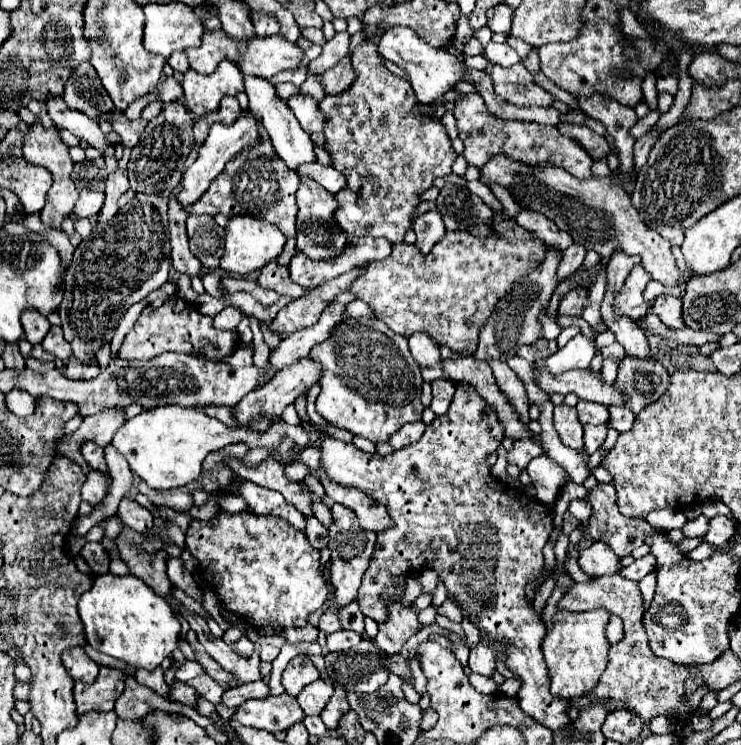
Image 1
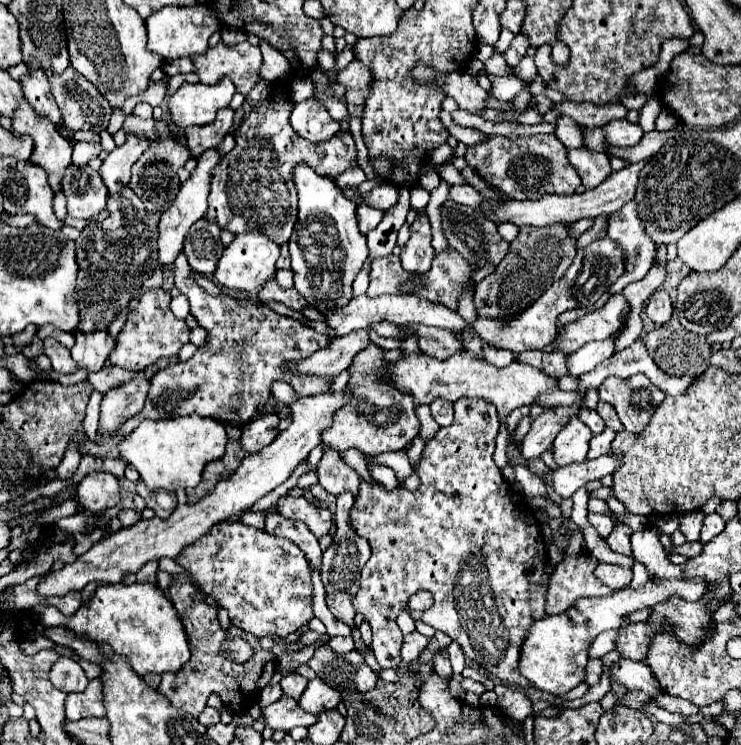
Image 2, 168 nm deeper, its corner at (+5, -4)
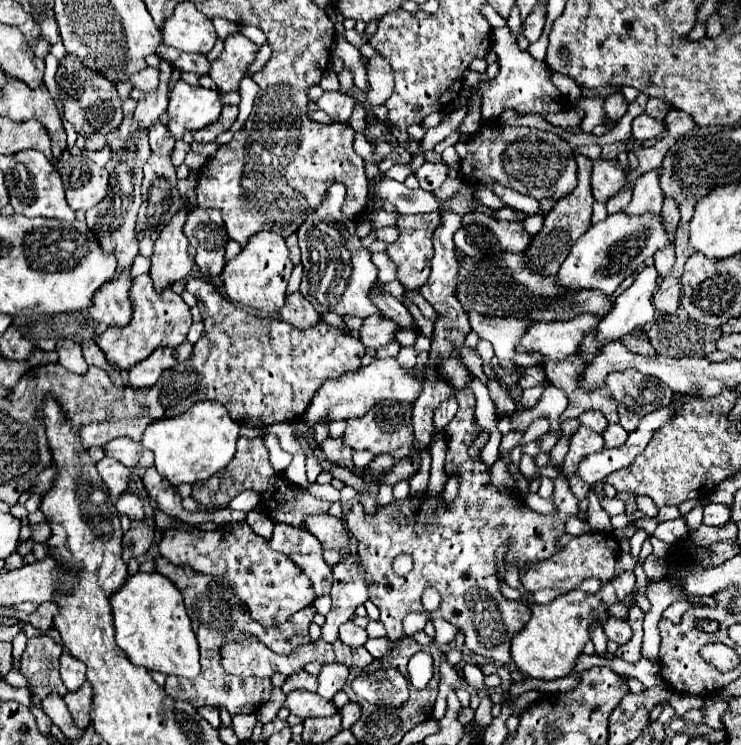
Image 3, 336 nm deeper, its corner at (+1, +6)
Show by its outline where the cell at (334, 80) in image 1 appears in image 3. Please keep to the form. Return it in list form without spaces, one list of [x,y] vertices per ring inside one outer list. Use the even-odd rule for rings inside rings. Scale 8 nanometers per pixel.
[[[375,56],[367,64],[369,74],[369,104],[379,106],[385,104],[385,100],[393,94],[393,68],[383,56]]]

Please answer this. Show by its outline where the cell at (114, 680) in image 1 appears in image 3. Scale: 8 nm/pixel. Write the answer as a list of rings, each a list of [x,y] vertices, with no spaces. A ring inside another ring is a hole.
[[[85,682],[77,692],[67,692],[63,696],[77,728],[87,728],[87,726],[79,726],[79,724],[87,724],[89,722],[89,708],[91,708],[91,698],[93,698],[93,690],[91,686]]]

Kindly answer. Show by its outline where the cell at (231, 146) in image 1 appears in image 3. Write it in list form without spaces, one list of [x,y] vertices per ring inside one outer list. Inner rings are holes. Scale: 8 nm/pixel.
[[[183,208],[173,216],[167,228],[159,234],[155,242],[155,252],[151,256],[151,270],[149,276],[153,280],[153,286],[163,292],[171,284],[183,280],[191,268],[195,266],[195,260],[187,254],[187,238],[183,234],[183,224],[187,220],[187,210]]]

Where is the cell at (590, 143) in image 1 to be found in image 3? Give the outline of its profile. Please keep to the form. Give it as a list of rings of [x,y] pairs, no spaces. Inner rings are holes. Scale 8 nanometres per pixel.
[[[597,160],[593,162],[591,182],[595,200],[607,204],[607,200],[613,198],[625,186],[625,176],[611,160]]]

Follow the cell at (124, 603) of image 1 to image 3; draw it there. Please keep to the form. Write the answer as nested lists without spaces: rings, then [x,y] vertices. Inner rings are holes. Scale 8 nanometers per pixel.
[[[137,572],[111,596],[111,608],[117,628],[115,642],[135,666],[185,678],[195,678],[201,672],[199,644],[191,628],[191,618],[185,610],[181,592],[171,580],[165,580],[165,576],[157,572]]]

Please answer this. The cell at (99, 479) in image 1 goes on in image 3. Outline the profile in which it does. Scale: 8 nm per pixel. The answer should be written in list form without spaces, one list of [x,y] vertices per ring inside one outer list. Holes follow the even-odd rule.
[[[105,456],[101,462],[97,462],[97,470],[99,470],[99,474],[101,474],[107,490],[109,490],[113,496],[121,496],[121,494],[129,488],[133,470],[121,466],[117,460]]]

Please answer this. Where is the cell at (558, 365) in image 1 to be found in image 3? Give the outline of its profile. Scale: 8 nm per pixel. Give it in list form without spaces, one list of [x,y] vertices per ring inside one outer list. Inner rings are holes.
[[[647,266],[635,282],[615,298],[613,310],[607,318],[603,318],[597,326],[597,340],[617,340],[631,332],[637,326],[645,326],[653,320],[653,292],[657,288],[657,270],[655,266]]]

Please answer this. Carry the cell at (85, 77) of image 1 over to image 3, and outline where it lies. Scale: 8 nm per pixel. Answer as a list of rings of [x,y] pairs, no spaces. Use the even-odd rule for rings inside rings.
[[[67,54],[59,62],[59,70],[57,70],[55,78],[57,78],[57,86],[59,86],[59,98],[63,104],[63,118],[73,124],[77,134],[85,136],[85,134],[101,132],[107,136],[121,124],[123,112],[121,112],[121,100],[117,96],[115,84],[105,80],[99,72],[93,72],[89,66],[81,64],[81,60],[77,60],[77,56]]]

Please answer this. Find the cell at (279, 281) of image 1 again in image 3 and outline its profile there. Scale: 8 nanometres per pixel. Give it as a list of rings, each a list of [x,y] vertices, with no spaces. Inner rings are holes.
[[[293,292],[285,298],[285,306],[281,310],[281,320],[297,326],[297,328],[313,328],[321,320],[321,314],[305,300],[301,292]]]

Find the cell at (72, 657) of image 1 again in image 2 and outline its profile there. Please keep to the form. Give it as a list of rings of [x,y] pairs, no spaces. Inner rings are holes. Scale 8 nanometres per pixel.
[[[61,656],[51,668],[51,682],[55,688],[65,692],[81,692],[89,684],[83,668],[79,662],[71,660],[69,656]]]

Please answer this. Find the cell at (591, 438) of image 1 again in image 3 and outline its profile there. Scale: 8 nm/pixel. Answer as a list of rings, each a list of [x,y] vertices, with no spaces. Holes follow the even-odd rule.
[[[609,424],[607,430],[603,432],[605,438],[605,448],[617,448],[627,440],[627,432],[621,428],[621,424]]]

